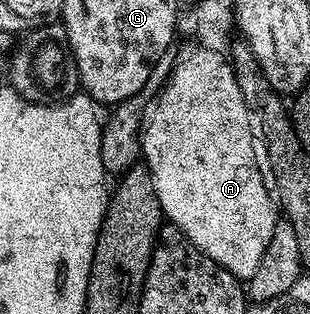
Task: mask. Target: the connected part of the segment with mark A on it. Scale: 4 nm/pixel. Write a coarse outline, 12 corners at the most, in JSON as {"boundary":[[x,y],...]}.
{"boundary":[[183,49],[141,112],[163,216],[239,281],[276,208],[233,66]]}

